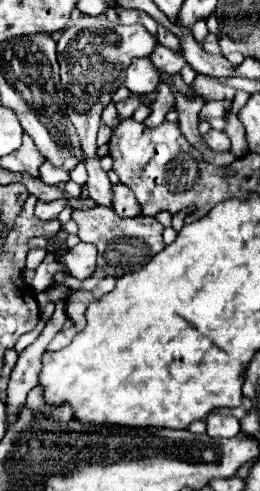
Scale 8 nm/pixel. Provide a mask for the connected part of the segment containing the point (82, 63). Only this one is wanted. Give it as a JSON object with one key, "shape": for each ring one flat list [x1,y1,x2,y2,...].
{"shape":[[116,25,110,33,96,33,96,31,82,31,78,33,76,29,68,29,62,33,62,37,58,39,58,57,60,57,60,77,62,77,62,85,66,87,66,115,70,117,72,125,76,127,76,133,80,137,80,145,84,151,84,163,86,163,86,171,88,171,88,193,90,197,98,203,98,205,106,205,110,207,110,179,106,175,106,171,100,167,100,157,96,153,96,133,98,133,98,123,100,117,98,115,110,101,114,91,124,83,124,69,128,69,128,65,132,63,134,57,150,57,154,47,156,47,156,37,144,27,144,25]]}

